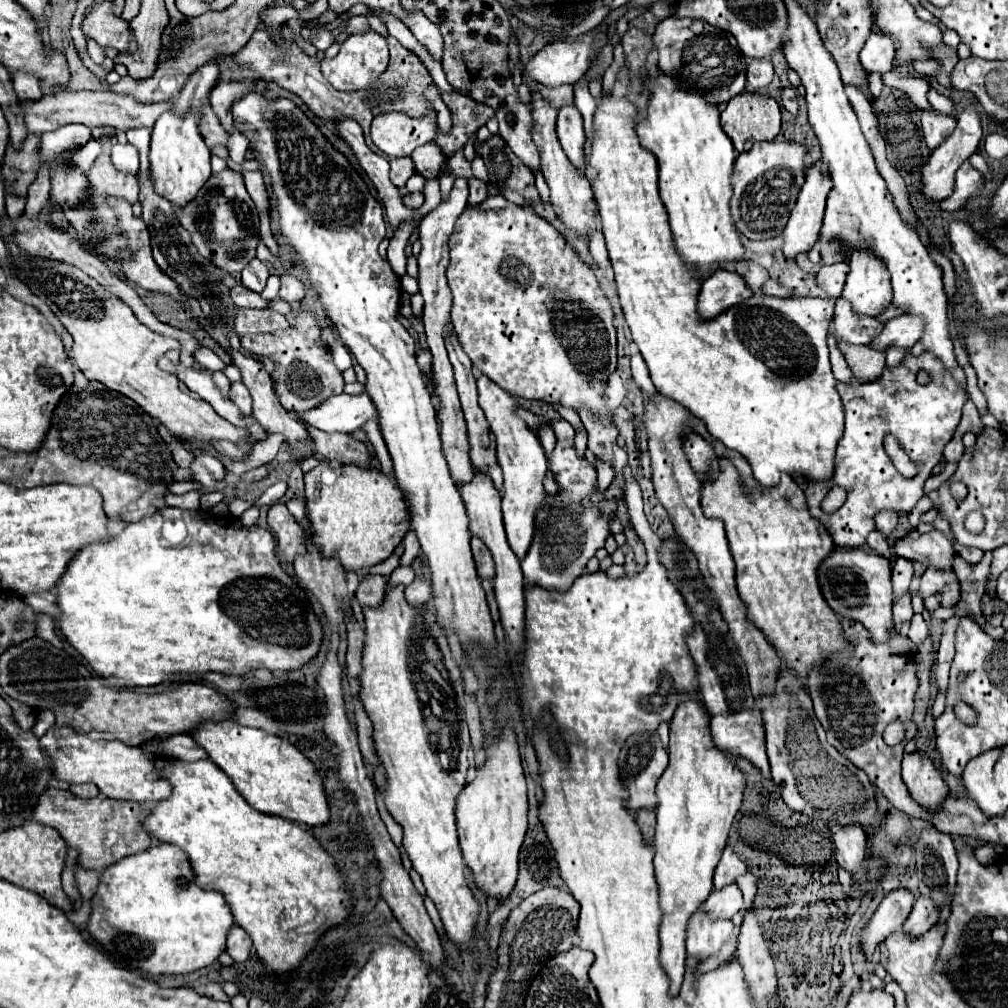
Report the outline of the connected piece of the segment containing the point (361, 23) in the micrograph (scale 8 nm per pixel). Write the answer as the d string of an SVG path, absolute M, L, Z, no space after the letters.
M359 15L359 17L351 17L351 19L343 25L341 31L347 31L347 33L361 33L361 31L369 31L369 23L367 23L367 19L365 19L363 15Z

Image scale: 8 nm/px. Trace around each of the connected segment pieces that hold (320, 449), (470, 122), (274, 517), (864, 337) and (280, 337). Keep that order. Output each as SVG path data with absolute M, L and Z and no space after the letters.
M305 425L309 437L313 439L313 445L317 453L321 453L327 461L337 461L341 465L353 463L357 467L369 467L369 451L367 445L361 441L353 441L347 433L325 433L319 429L313 429L311 425Z
M441 93L443 101L447 103L449 111L453 113L453 129L449 135L437 133L437 145L445 153L445 157L453 155L453 151L461 149L467 143L467 137L477 131L481 125L487 123L487 119L493 115L493 109L487 105L481 105L473 101L471 97L465 95L451 95L451 93Z
M283 503L271 505L267 521L269 521L269 529L277 537L277 549L285 563L291 565L297 555L307 555L305 533L295 523L295 519L291 517L291 513L287 511L287 507Z
M843 297L837 301L833 325L835 325L835 333L833 333L835 341L845 341L853 345L867 345L867 341L873 335L877 335L877 329L881 329L881 323L877 319L857 317L849 309L849 301L845 301Z
M299 311L299 315L295 317L295 325L283 331L243 335L241 345L251 353L265 353L273 357L275 361L273 385L285 409L305 413L309 409L315 409L329 397L339 395L345 387L341 373L333 365L329 347L321 341L321 327L317 325L311 313Z

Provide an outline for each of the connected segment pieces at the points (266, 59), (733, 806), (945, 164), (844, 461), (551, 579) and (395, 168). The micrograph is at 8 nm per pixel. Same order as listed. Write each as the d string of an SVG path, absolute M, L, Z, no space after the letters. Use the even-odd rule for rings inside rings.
M283 23L281 31L285 37L285 45L287 45L285 49L279 47L275 41L271 41L265 31L255 31L253 37L249 39L249 43L237 53L237 63L241 67L253 69L253 75L257 79L275 81L283 89L293 91L321 119L337 119L339 121L339 119L347 117L347 119L357 121L365 133L365 141L367 141L371 151L379 151L369 137L369 125L377 113L381 113L381 111L405 111L405 113L413 113L413 117L415 117L417 113L425 113L425 109L431 107L421 97L421 93L429 83L433 83L433 79L431 79L427 67L423 65L423 61L413 51L405 49L397 39L385 37L387 45L389 45L391 59L389 59L389 67L383 73L383 87L343 93L343 91L333 89L332 85L322 76L320 61L315 56L309 57L307 53L301 51L301 47L297 45L297 37L287 27L287 23Z
M685 697L685 701L681 701L681 705L677 707L671 723L669 723L669 741L668 753L669 763L665 773L661 775L659 783L657 783L657 799L659 799L659 805L657 805L657 827L655 827L655 837L653 837L653 849L655 849L655 879L657 879L657 885L659 885L659 907L663 911L663 919L661 919L661 925L659 925L659 941L661 941L661 967L665 969L667 977L669 977L669 993L671 995L677 995L679 989L681 989L681 983L683 983L683 977L685 977L685 959L687 959L687 953L685 953L685 939L687 939L687 923L689 923L689 917L703 905L703 901L707 901L709 893L713 891L713 871L721 859L721 853L725 849L725 843L727 843L727 835L729 835L729 829L731 829L731 823L733 823L733 817L737 815L739 807L741 807L741 797L743 797L743 787L745 787L745 777L743 773L735 767L735 761L729 753L721 753L715 745L713 745L713 739L709 737L709 717L705 713L705 709L701 709L701 705L697 701L691 701L689 697Z
M971 99L965 107L963 107L963 113L957 117L957 127L955 131L931 153L929 161L925 163L923 167L923 187L921 191L925 193L925 197L933 199L933 201L941 201L945 199L951 191L953 191L953 177L955 177L955 171L959 169L959 165L963 161L969 159L971 153L977 151L977 145L981 141L981 117L977 113L977 107L975 107L975 99Z
M929 353L919 357L907 355L897 369L885 369L873 383L857 379L837 383L837 391L845 411L845 433L837 445L833 485L847 491L847 501L829 515L821 511L821 501L833 485L805 485L805 481L801 481L801 487L807 497L809 513L821 521L835 545L861 547L867 535L875 529L873 515L877 511L893 509L907 513L923 497L923 483L931 477L931 469L943 459L943 449L961 421L961 407L967 401L967 393L957 389L957 381L945 377L945 369L941 369L941 363L935 357L929 357ZM919 369L929 373L931 383L919 385L915 381ZM887 435L893 435L901 449L917 465L919 471L913 479L905 479L885 453L883 439Z
M557 441L557 447L549 457L549 469L555 473L561 491L555 497L549 495L547 505L537 511L533 545L527 557L521 561L521 569L527 585L539 585L541 589L563 593L583 573L587 561L611 535L607 517L615 513L615 503L607 501L605 495L597 491L597 473L587 459L575 453L573 443ZM597 505L603 507L603 513L597 511Z
M389 157L387 159L389 165L391 165L391 181L397 185L397 187L405 187L405 181L415 173L415 167L413 167L413 161L411 159L393 159Z

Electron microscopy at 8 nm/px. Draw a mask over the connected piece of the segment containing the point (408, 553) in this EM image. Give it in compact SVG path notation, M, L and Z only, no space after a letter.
M410 530L404 537L402 544L404 545L404 553L400 557L400 565L411 565L413 559L417 557L420 551L420 545L416 534L413 530Z

